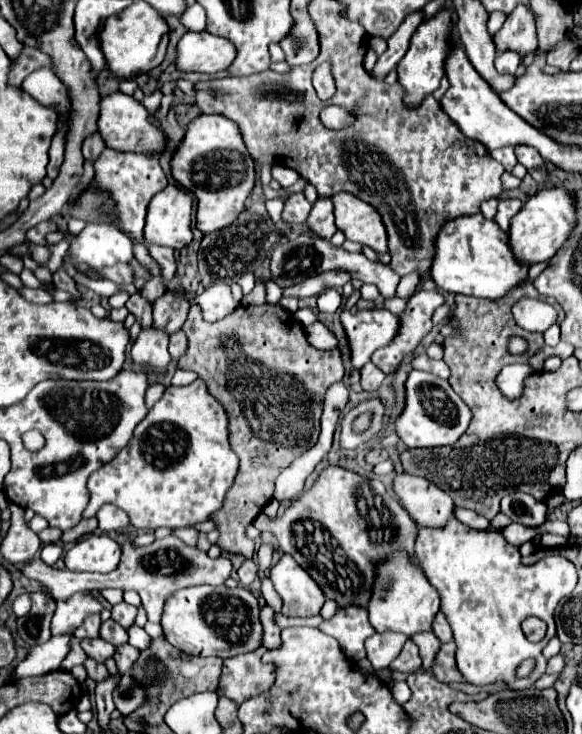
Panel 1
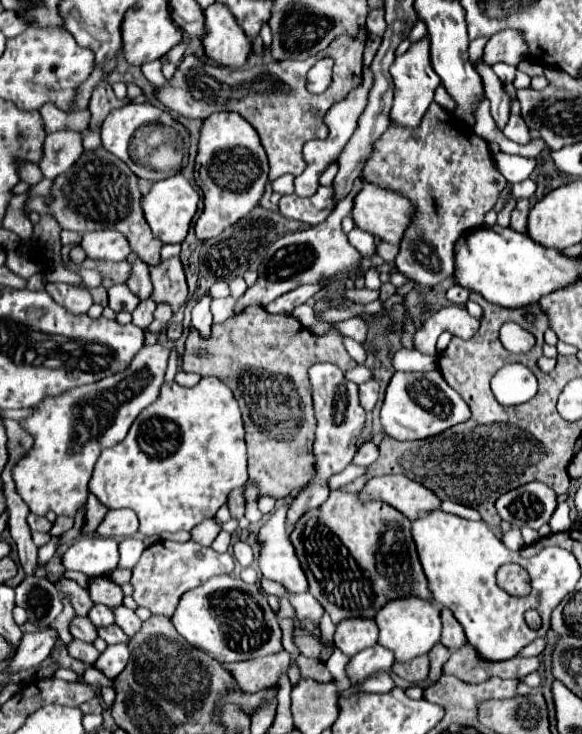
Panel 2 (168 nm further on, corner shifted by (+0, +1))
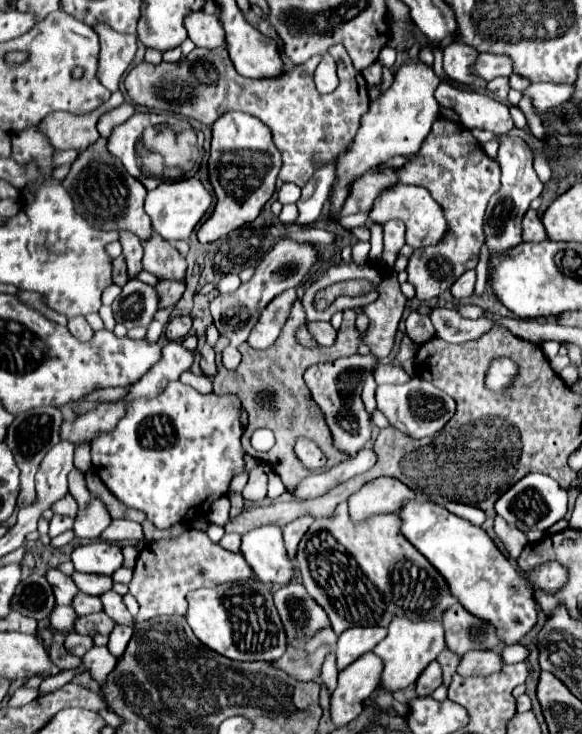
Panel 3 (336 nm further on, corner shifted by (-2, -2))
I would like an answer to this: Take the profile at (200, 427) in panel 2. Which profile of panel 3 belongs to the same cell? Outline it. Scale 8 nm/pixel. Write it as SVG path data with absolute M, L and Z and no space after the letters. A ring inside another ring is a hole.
M171 381L153 399L127 401L127 413L119 419L117 427L111 433L95 435L91 441L93 465L121 503L145 511L149 521L159 529L167 529L183 519L187 521L195 509L203 517L215 499L227 495L233 475L243 471L245 451L241 447L243 425L239 421L239 407L241 403L235 395L201 395L181 381Z

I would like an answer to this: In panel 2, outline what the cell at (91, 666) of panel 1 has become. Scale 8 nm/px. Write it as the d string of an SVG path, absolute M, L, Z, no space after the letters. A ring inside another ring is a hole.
M73 640L67 646L67 650L69 650L69 656L71 658L77 658L77 660L85 662L87 666L93 666L97 662L97 658L99 658L99 652L95 650L95 646L93 644L85 644L81 640Z

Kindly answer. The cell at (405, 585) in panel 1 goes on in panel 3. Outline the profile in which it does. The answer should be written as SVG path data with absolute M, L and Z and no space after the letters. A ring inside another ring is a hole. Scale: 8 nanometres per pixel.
M395 617L387 629L387 637L373 649L377 657L383 661L381 671L381 691L399 691L409 685L415 685L419 675L425 671L425 667L437 659L437 655L445 649L445 637L443 637L443 625L437 621L419 621L413 623L403 617Z

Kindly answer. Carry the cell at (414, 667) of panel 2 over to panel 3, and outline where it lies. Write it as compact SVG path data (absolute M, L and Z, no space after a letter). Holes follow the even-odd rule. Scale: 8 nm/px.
M433 661L433 663L421 673L421 677L417 679L417 695L419 695L419 697L429 697L441 683L443 683L441 667L439 667L437 661Z

